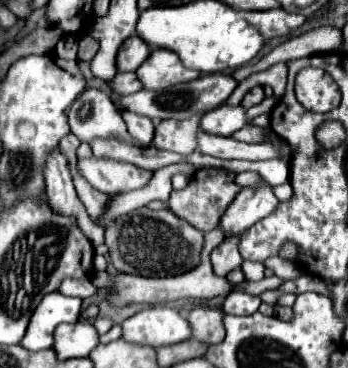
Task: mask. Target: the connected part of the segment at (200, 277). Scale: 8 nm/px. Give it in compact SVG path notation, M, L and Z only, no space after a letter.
M220 228L207 232L205 234L203 254L201 254L201 266L197 266L197 268L189 270L189 274L181 274L181 276L177 276L177 278L143 278L143 276L131 276L131 274L117 274L117 276L111 276L111 274L107 274L107 272L93 272L91 282L93 282L95 286L99 286L99 288L109 288L109 286L113 286L109 298L111 298L111 302L113 302L115 306L143 304L143 302L145 302L145 304L155 304L155 302L157 302L157 304L165 304L165 302L173 302L173 300L179 300L179 298L213 298L213 296L219 296L219 294L229 294L229 292L233 290L233 284L229 284L227 278L215 276L215 274L213 274L213 268L211 268L211 262L209 262L209 254L211 254L212 250L216 248L223 239L223 231Z

